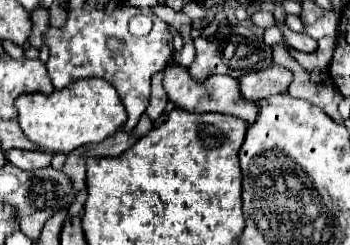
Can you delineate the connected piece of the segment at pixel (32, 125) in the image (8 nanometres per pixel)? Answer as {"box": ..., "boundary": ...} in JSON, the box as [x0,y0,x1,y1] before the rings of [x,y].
{"box":[16,78,126,154],"boundary":[[[82,78],[52,94],[22,94],[16,100],[16,108],[24,136],[52,154],[70,154],[84,144],[98,144],[126,122],[126,110],[118,92],[102,78]]]}

